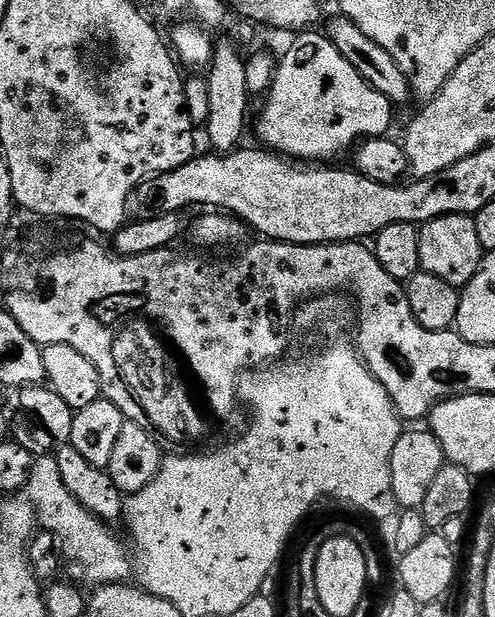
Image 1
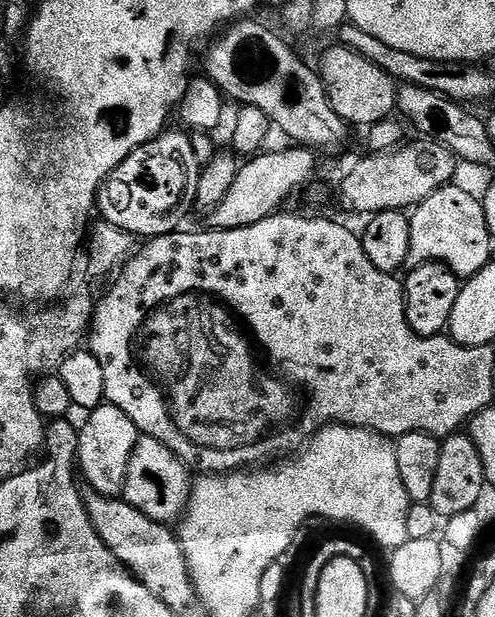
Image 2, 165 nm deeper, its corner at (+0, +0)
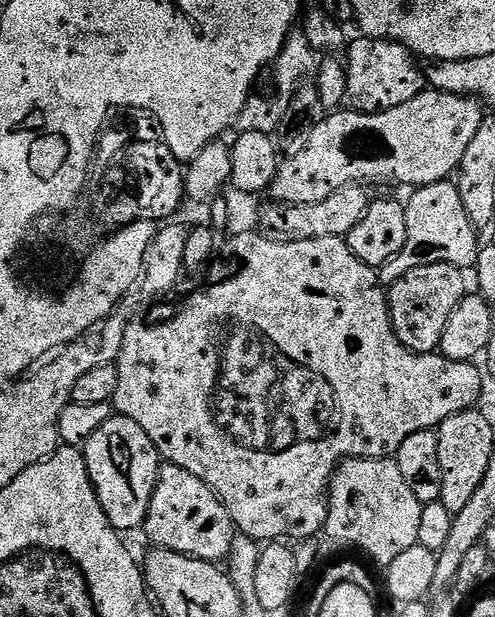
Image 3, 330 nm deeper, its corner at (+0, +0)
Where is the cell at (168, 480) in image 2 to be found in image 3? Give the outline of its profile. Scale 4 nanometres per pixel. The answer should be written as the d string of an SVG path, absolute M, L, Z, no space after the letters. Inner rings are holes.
M167 462L161 463L158 482L150 498L150 508L144 519L142 532L143 535L148 535L149 545L213 562L227 561L232 554L232 543L238 539L236 526L232 523L232 515L228 513L224 503L216 497L214 490L210 490L210 486L202 482L202 478L194 478L190 470L182 470L182 466L174 466Z

